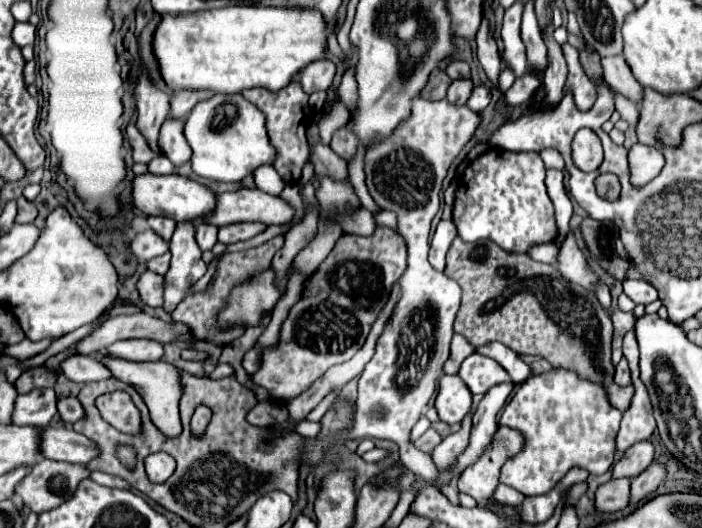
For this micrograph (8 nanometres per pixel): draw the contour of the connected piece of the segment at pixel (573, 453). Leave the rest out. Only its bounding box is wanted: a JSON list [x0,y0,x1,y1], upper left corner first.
[500,368,622,496]

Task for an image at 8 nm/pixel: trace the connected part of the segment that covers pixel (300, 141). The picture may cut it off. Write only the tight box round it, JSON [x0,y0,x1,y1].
[242,82,314,180]

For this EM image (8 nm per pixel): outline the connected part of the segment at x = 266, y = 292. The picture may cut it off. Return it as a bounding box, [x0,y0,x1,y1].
[218,270,280,326]

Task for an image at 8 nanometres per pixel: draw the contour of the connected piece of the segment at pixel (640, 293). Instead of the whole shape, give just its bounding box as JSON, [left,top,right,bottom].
[624,280,658,306]

